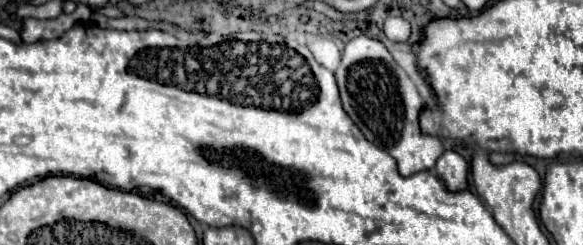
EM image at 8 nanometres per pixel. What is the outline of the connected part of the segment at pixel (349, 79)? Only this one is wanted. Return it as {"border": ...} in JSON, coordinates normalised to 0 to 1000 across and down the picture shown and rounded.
{"border":[[[630,147],[605,155],[588,204],[575,318],[588,449],[636,588],[664,612],[681,653],[684,710],[705,718],[722,694],[743,694],[750,645],[760,629],[760,588],[746,555],[722,555],[719,449],[726,441],[726,400],[719,359],[650,163]]]}

